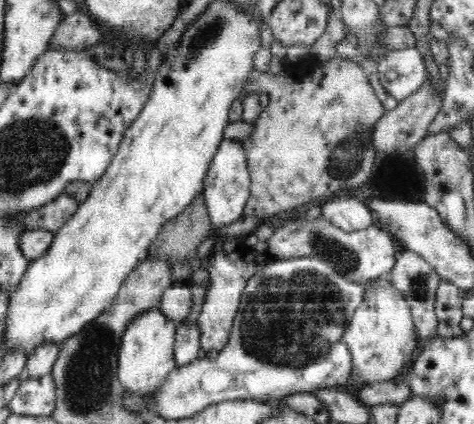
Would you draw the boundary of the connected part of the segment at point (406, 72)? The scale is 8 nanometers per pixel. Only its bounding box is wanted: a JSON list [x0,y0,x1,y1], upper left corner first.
[378,47,428,101]

